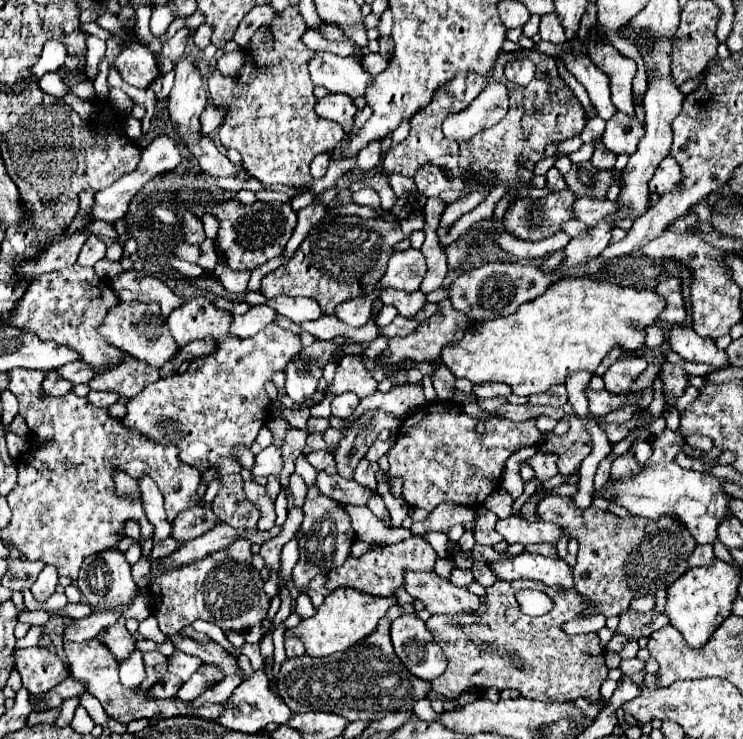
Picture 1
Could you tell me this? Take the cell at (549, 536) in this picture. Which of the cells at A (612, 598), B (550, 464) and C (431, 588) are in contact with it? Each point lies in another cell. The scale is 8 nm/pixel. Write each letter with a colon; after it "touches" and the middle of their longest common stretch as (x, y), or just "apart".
A: touches (554, 523)
B: apart
C: apart

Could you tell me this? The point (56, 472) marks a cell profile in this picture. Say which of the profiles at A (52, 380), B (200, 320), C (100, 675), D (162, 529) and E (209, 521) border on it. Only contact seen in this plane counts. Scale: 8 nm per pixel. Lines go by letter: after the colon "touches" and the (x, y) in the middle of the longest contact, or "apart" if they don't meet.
A: touches (50, 396)
B: touches (162, 444)
C: apart
D: touches (161, 493)
E: touches (183, 511)

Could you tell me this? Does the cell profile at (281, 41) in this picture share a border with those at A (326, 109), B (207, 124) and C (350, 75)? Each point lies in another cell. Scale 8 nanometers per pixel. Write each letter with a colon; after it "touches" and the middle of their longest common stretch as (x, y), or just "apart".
A: touches (328, 118)
B: touches (224, 114)
C: touches (308, 70)

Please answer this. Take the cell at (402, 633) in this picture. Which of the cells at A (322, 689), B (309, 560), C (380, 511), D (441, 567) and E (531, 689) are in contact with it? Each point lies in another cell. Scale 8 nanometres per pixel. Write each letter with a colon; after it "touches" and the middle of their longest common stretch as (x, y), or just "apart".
A: touches (398, 656)
B: apart
C: apart
D: apart
E: touches (442, 651)

